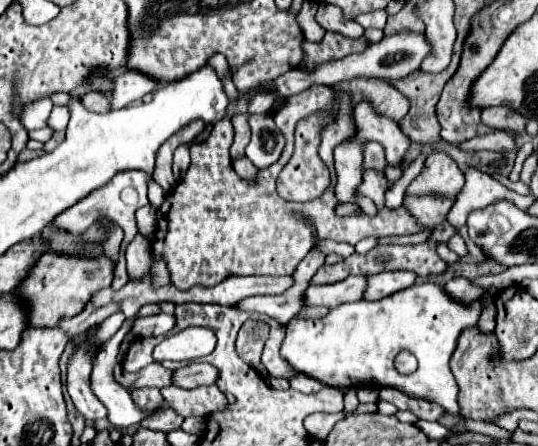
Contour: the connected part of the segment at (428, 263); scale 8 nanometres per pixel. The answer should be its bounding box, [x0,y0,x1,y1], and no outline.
[313,223,455,285]

